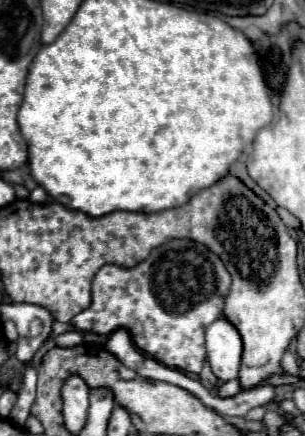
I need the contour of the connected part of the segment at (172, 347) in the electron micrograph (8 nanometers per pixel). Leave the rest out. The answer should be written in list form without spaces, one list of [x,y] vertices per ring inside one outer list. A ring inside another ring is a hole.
[[[173,239],[159,245],[133,269],[105,265],[93,279],[93,303],[71,319],[75,331],[109,335],[125,329],[133,343],[159,363],[199,373],[205,361],[205,329],[223,315],[231,275],[221,259],[205,245],[189,239]]]

